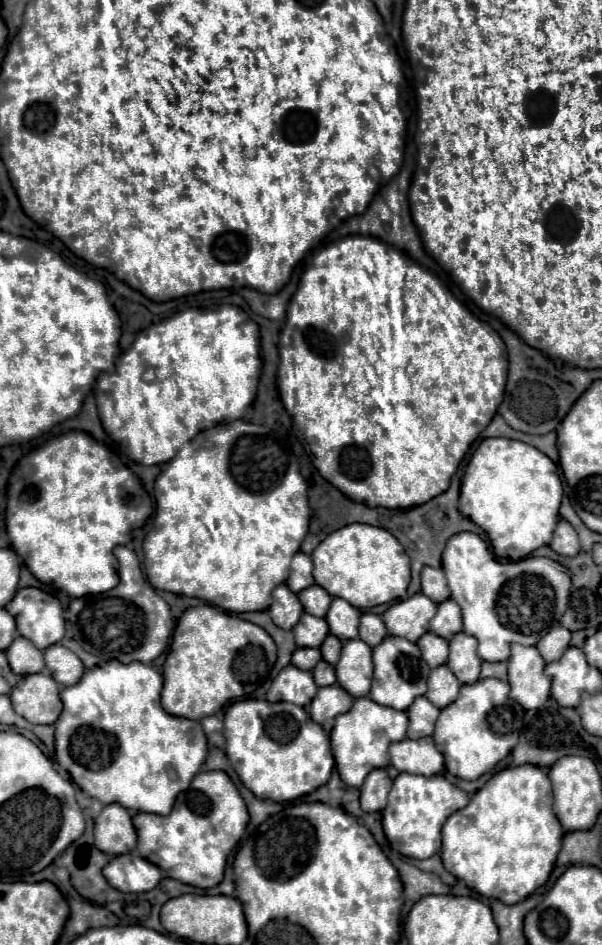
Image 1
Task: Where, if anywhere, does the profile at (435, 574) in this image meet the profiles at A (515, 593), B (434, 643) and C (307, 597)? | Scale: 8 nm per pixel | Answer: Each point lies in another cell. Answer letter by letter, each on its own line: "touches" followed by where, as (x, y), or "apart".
A: touches (446, 580)
B: apart
C: apart

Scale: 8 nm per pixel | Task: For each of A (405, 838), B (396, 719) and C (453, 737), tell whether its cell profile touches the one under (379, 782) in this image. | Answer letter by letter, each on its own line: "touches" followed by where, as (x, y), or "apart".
A: touches (387, 797)
B: touches (369, 772)
C: apart

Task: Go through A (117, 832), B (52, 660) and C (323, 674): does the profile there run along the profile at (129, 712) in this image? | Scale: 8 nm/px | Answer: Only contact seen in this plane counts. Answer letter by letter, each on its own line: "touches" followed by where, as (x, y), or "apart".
A: touches (121, 805)
B: touches (77, 682)
C: apart

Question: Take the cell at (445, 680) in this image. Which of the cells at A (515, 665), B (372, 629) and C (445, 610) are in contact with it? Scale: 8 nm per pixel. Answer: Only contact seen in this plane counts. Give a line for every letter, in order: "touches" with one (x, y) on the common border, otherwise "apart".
A: apart
B: apart
C: apart

